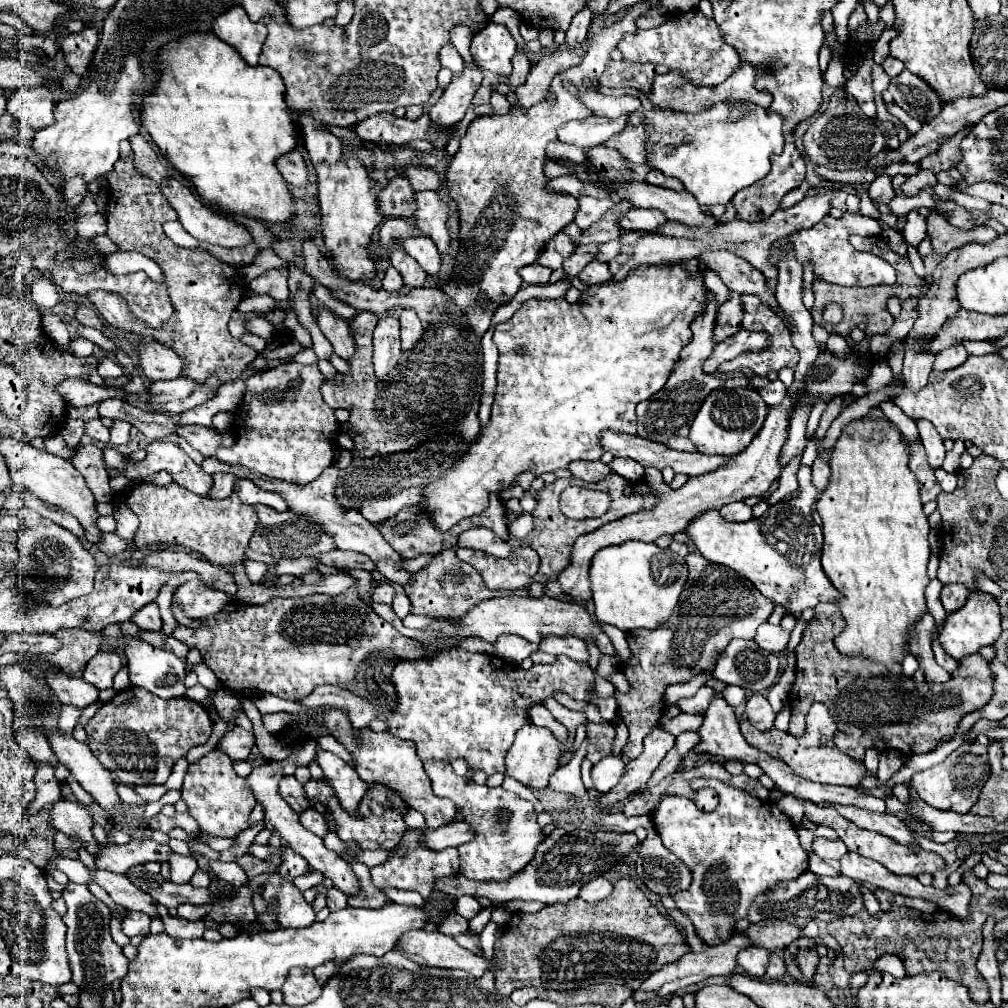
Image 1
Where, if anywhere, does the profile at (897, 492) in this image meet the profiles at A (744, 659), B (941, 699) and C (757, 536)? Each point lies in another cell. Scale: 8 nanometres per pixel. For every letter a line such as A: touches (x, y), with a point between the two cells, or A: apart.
A: apart
B: touches (855, 657)
C: touches (824, 569)

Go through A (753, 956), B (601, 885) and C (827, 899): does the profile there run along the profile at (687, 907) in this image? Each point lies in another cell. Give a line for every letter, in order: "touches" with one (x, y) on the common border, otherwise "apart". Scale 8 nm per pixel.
A: apart
B: apart
C: touches (772, 887)

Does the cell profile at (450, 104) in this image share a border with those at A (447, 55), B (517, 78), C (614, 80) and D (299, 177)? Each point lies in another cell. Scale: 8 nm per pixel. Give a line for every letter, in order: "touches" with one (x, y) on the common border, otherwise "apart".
A: touches (462, 71)
B: apart
C: apart
D: apart

